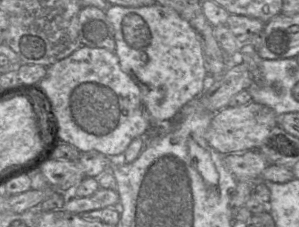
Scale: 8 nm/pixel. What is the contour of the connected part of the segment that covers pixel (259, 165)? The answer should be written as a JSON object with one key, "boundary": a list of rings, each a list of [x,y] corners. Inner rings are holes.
{"boundary":[[[248,150],[224,156],[224,164],[238,181],[255,181],[261,178],[263,170],[269,165],[258,150]]]}

